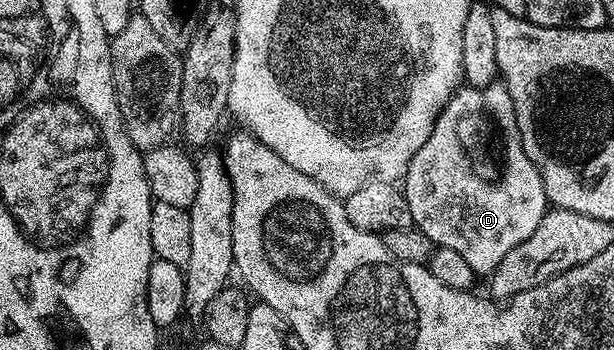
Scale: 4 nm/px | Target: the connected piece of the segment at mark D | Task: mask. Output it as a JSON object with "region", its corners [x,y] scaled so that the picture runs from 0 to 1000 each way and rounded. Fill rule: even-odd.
{"region":[[[818,231],[798,237],[795,249],[749,246],[699,380],[699,403],[679,426],[673,460],[666,460],[663,497],[653,514],[656,560],[666,574],[671,640],[708,706],[738,711],[770,769],[775,789],[793,791],[816,757],[816,734],[829,711],[842,711],[894,597],[881,494],[862,460],[849,414],[836,283]]]}

